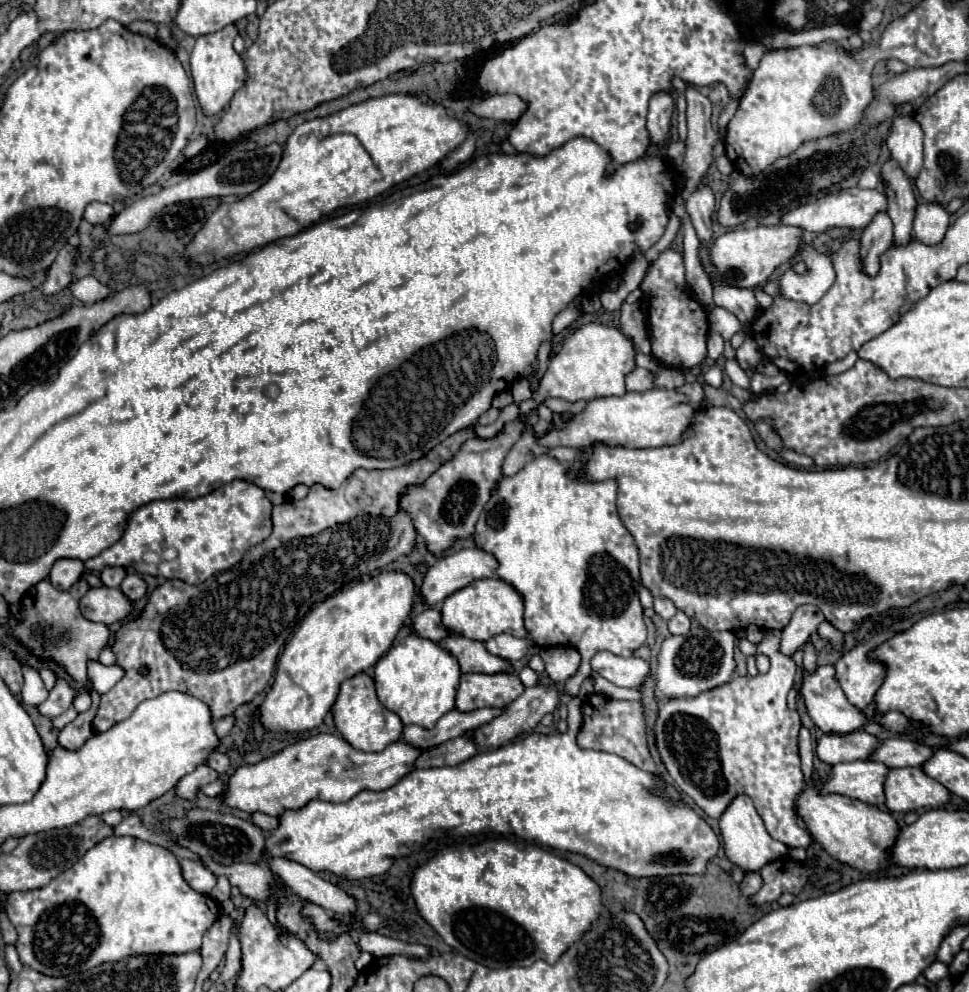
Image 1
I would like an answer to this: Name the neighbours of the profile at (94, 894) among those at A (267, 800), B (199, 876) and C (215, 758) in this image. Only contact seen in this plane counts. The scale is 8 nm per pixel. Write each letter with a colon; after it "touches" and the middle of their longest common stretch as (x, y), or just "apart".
A: apart
B: touches (186, 880)
C: apart

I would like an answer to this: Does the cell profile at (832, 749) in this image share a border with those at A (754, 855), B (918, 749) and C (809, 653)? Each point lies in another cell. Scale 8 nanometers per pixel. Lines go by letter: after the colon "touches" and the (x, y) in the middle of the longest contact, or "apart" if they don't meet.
A: apart
B: touches (873, 749)
C: apart

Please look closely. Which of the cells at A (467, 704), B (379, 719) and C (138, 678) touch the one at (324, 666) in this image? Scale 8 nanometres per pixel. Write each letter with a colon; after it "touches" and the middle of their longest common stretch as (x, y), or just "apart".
A: apart
B: touches (339, 687)
C: touches (293, 633)

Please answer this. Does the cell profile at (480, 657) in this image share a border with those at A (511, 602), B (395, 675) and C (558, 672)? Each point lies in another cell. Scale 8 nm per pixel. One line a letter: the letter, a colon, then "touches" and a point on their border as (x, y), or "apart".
A: touches (468, 638)
B: touches (452, 655)
C: apart

